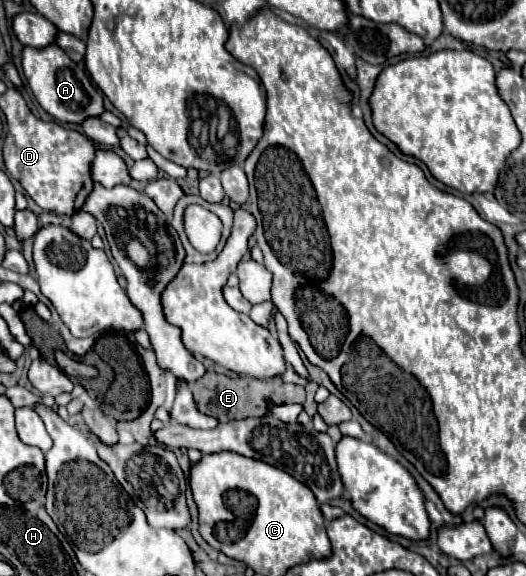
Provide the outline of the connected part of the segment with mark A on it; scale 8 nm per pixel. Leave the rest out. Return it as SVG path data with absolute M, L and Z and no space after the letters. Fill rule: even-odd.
M50 44L48 48L24 48L22 52L22 68L24 76L38 100L38 104L56 120L66 122L66 124L76 124L84 122L84 118L94 118L104 114L104 96L98 92L94 82L90 80L88 72L80 68L76 62L72 62L60 46Z

